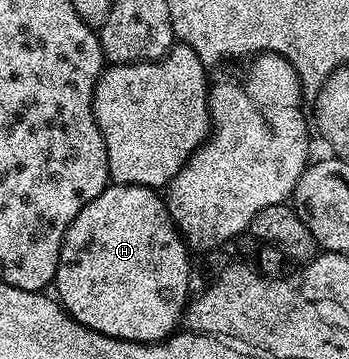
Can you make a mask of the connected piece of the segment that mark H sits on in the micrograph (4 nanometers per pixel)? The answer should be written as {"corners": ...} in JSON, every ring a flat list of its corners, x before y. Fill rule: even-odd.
{"corners":[[116,183,89,201,69,225,61,245,53,291,73,318,97,333,134,343,161,343,176,334,187,309,187,290,191,287,190,257,187,244,169,217,164,196,153,187]]}

